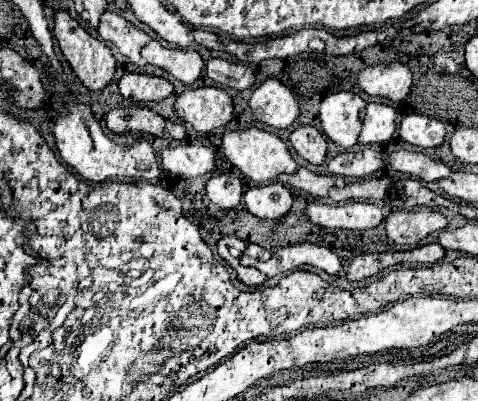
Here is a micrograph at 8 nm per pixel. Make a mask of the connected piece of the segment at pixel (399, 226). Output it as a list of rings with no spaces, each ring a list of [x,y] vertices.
[[[429,208],[391,210],[385,218],[385,230],[389,240],[405,248],[415,248],[431,232],[439,232],[447,226],[445,214]]]

